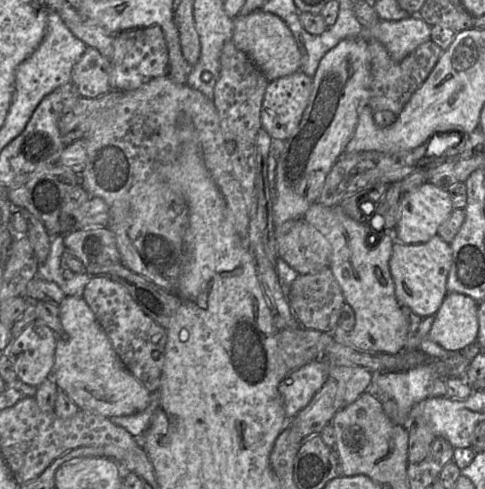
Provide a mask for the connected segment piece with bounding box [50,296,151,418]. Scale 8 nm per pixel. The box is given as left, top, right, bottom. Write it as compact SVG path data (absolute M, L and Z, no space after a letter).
M66 296L59 304L59 317L61 331L55 334L55 362L50 376L59 390L67 393L79 409L107 418L143 411L151 393L121 362L84 298Z

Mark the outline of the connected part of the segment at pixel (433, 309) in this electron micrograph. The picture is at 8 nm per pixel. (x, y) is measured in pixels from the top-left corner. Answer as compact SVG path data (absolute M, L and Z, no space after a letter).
M439 235L422 244L395 241L389 269L400 306L407 306L421 318L434 317L448 294L447 281L452 266L452 249Z

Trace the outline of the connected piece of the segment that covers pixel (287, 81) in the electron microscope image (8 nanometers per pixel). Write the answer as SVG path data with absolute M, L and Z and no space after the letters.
M303 71L269 81L262 103L262 127L272 139L287 140L298 128L312 92L312 78Z

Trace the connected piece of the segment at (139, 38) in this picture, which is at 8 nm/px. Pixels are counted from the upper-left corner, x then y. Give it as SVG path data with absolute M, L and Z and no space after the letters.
M160 26L137 28L115 35L114 53L110 59L109 83L112 90L135 90L151 79L169 74L169 53Z

